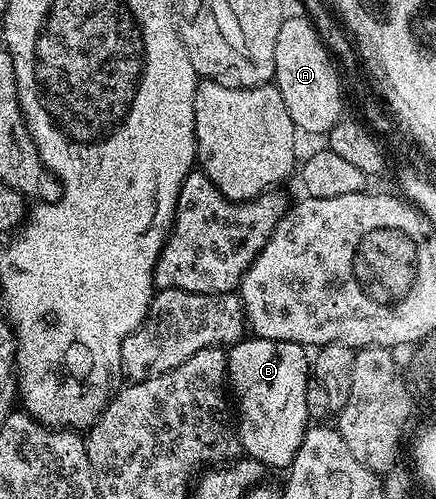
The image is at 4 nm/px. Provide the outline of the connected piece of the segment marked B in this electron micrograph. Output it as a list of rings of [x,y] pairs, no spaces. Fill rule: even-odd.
[[[246,336],[228,347],[227,357],[227,382],[235,399],[235,414],[239,419],[237,435],[242,451],[248,457],[259,460],[266,468],[292,467],[311,422],[307,412],[311,358],[306,347],[297,342]]]

